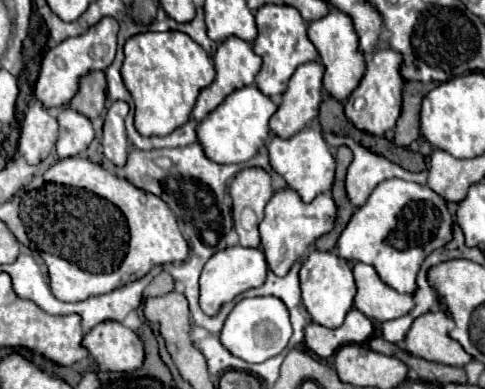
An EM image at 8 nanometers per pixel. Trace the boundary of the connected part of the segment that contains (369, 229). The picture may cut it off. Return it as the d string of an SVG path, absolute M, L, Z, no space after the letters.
M398 178L384 180L374 188L366 204L354 212L340 234L338 254L344 260L374 266L384 284L410 294L416 288L416 274L422 260L452 238L450 232L440 234L440 216L450 216L450 212L446 210L446 202L428 186Z

